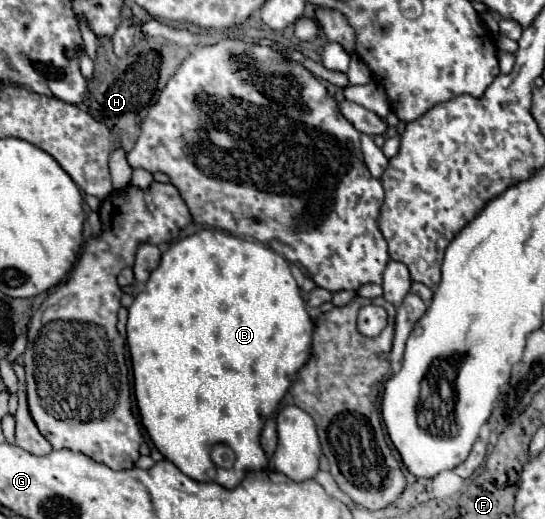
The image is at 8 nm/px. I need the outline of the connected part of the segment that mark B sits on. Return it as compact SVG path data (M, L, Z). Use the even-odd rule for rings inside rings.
M203 229L191 237L183 237L175 243L171 243L169 251L165 251L161 257L159 267L151 273L145 289L135 297L133 305L129 307L129 319L127 319L127 347L131 353L131 367L133 367L133 379L135 379L135 401L137 401L137 409L141 415L141 423L143 423L145 431L149 433L151 441L155 443L155 447L159 449L159 453L165 459L169 459L171 463L175 463L187 477L191 477L195 481L213 481L227 489L237 487L239 481L243 481L243 477L249 473L249 469L267 467L267 457L259 445L259 435L261 435L261 429L263 429L267 417L277 411L295 373L309 359L311 333L313 333L313 321L307 313L305 301L301 297L301 289L297 287L297 283L291 275L289 263L281 255L271 251L269 247L265 247L257 241L223 235L221 231L211 231L211 229ZM217 443L229 445L233 449L235 465L231 469L217 467L211 461L211 449Z

